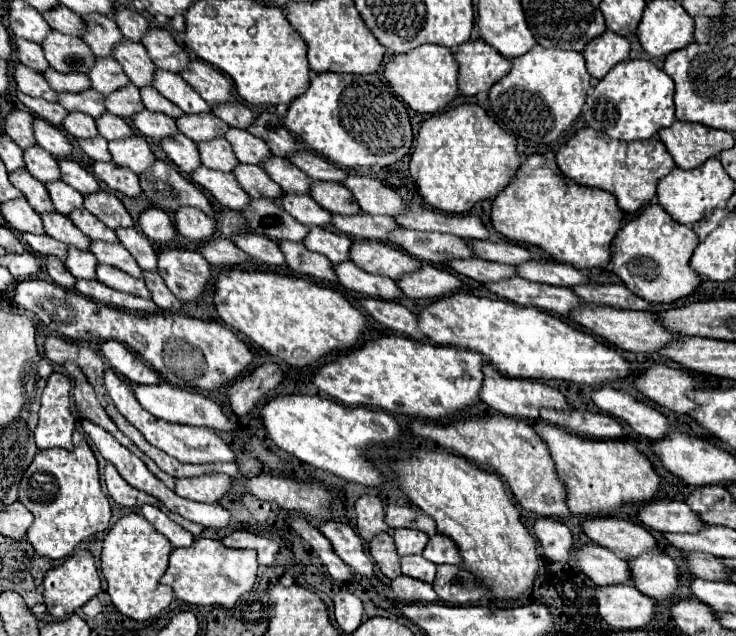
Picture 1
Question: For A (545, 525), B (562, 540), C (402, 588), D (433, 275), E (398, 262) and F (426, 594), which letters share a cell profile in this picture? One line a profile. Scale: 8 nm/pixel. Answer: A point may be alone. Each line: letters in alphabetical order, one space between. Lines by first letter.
A B
C F
D
E

